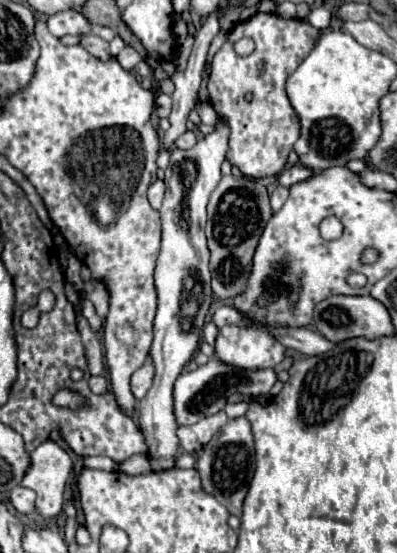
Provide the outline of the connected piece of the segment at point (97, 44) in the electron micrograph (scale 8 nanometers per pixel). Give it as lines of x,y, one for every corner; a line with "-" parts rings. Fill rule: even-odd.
87,34
87,36
81,36
81,42
79,46
83,46
89,54
97,56
99,60
109,60
109,44
105,40
101,40
99,36
95,34

